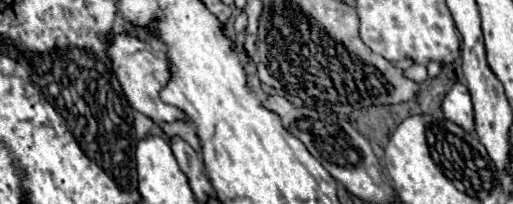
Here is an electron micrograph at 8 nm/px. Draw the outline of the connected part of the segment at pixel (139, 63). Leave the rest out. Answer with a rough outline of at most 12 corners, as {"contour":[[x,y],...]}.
{"contour":[[110,34],[106,54],[134,110],[184,120],[160,100],[164,48]]}

